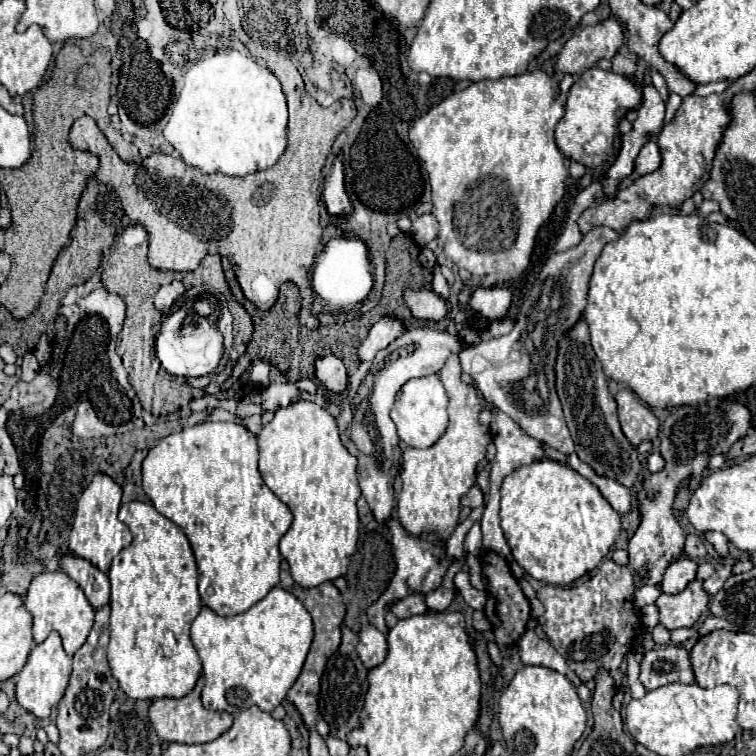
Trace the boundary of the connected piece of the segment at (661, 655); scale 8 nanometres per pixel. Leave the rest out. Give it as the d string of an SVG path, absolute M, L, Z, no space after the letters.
M663 646L645 652L639 682L645 686L645 690L655 690L671 682L695 682L689 652L683 646Z

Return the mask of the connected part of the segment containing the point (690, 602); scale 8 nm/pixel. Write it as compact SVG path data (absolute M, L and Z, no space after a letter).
M695 578L693 582L687 584L687 588L679 594L661 594L657 598L657 608L659 608L659 622L669 628L689 628L693 626L705 608L709 606L709 594L703 588L703 580Z

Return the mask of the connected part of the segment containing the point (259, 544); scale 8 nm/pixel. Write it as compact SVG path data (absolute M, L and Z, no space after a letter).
M205 422L205 424L197 424L193 428L185 428L181 432L175 432L167 438L163 438L155 448L149 450L147 458L143 460L143 490L149 496L149 500L153 502L153 506L157 508L159 514L163 514L165 518L169 518L171 522L175 522L187 536L195 560L197 560L197 570L199 570L199 594L201 600L207 608L211 608L215 614L219 616L237 616L247 612L253 604L257 604L259 600L263 600L263 596L267 596L267 592L271 588L275 588L279 584L279 564L281 564L281 554L279 554L279 540L281 536L289 530L291 526L291 512L289 508L267 488L267 484L261 480L261 474L257 470L257 438L243 426L233 424L233 422Z

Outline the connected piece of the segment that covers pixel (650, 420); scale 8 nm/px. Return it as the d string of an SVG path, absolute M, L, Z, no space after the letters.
M621 388L615 396L619 406L619 422L627 440L637 446L643 440L655 440L659 434L659 420L651 408L635 396L629 388Z

